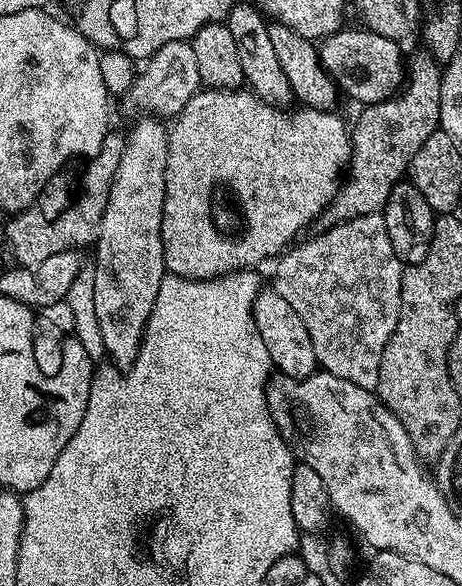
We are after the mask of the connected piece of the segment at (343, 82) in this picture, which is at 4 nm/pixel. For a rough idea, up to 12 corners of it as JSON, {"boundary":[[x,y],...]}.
{"boundary":[[343,27],[320,45],[335,85],[359,106],[404,84],[403,46]]}

